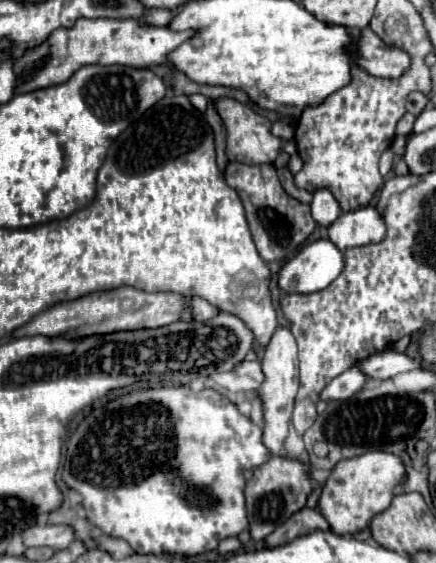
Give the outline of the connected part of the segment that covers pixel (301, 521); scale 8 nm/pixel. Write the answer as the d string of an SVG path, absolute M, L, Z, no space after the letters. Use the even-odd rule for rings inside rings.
M301 509L297 511L293 517L289 517L283 525L279 525L267 539L265 545L267 547L277 547L281 543L287 543L299 535L305 533L313 533L317 529L329 529L327 519L317 511L317 509Z

